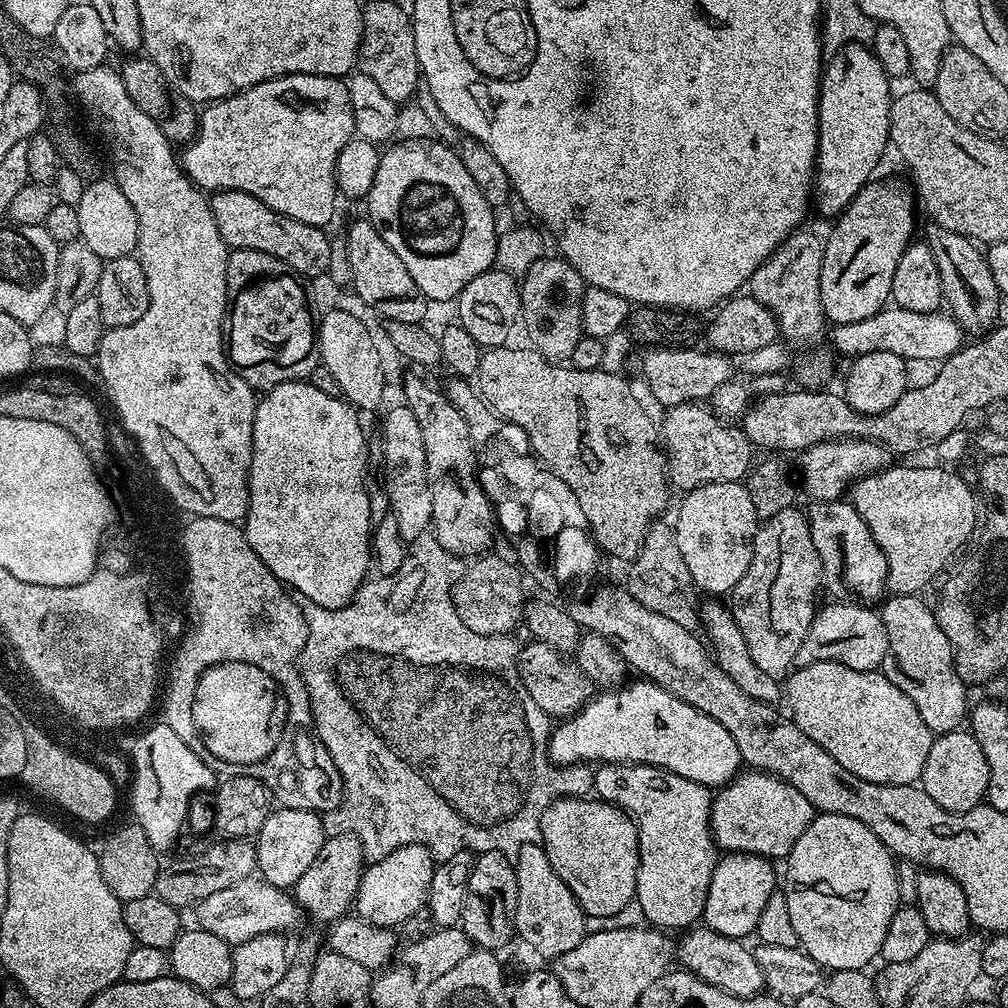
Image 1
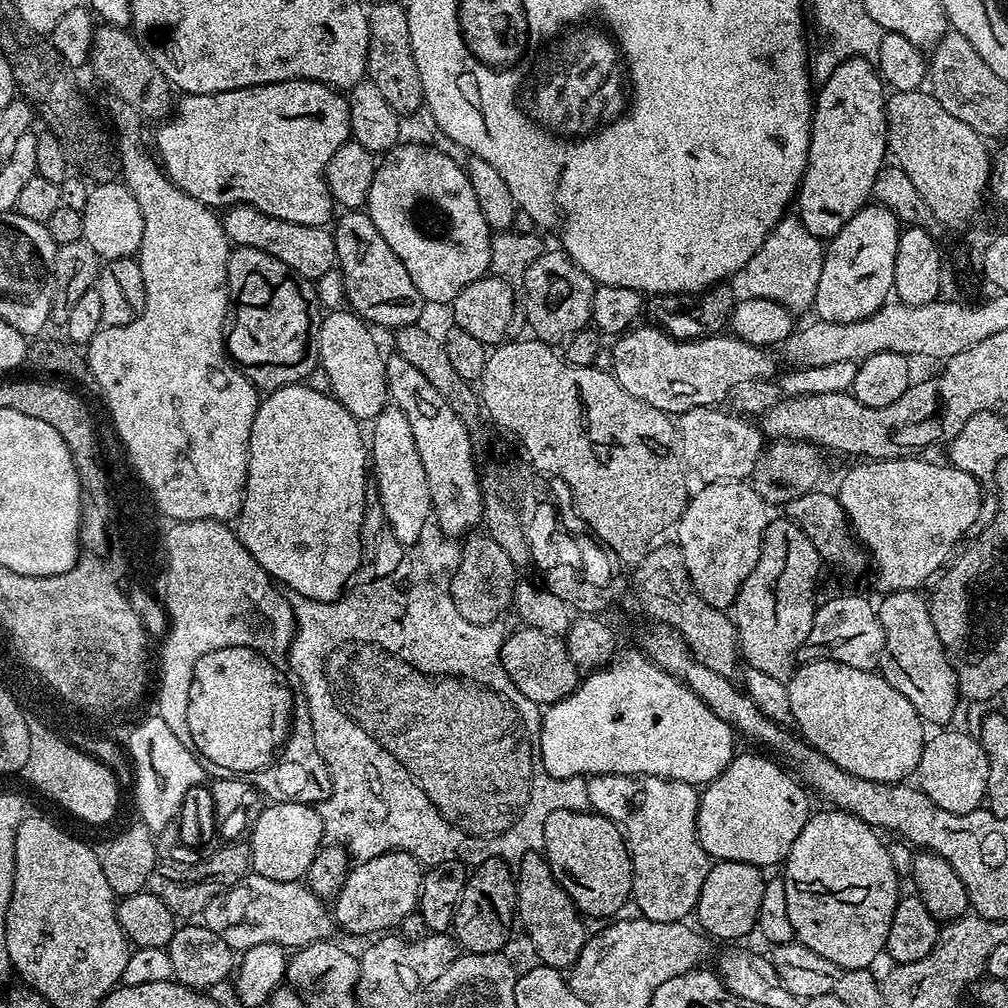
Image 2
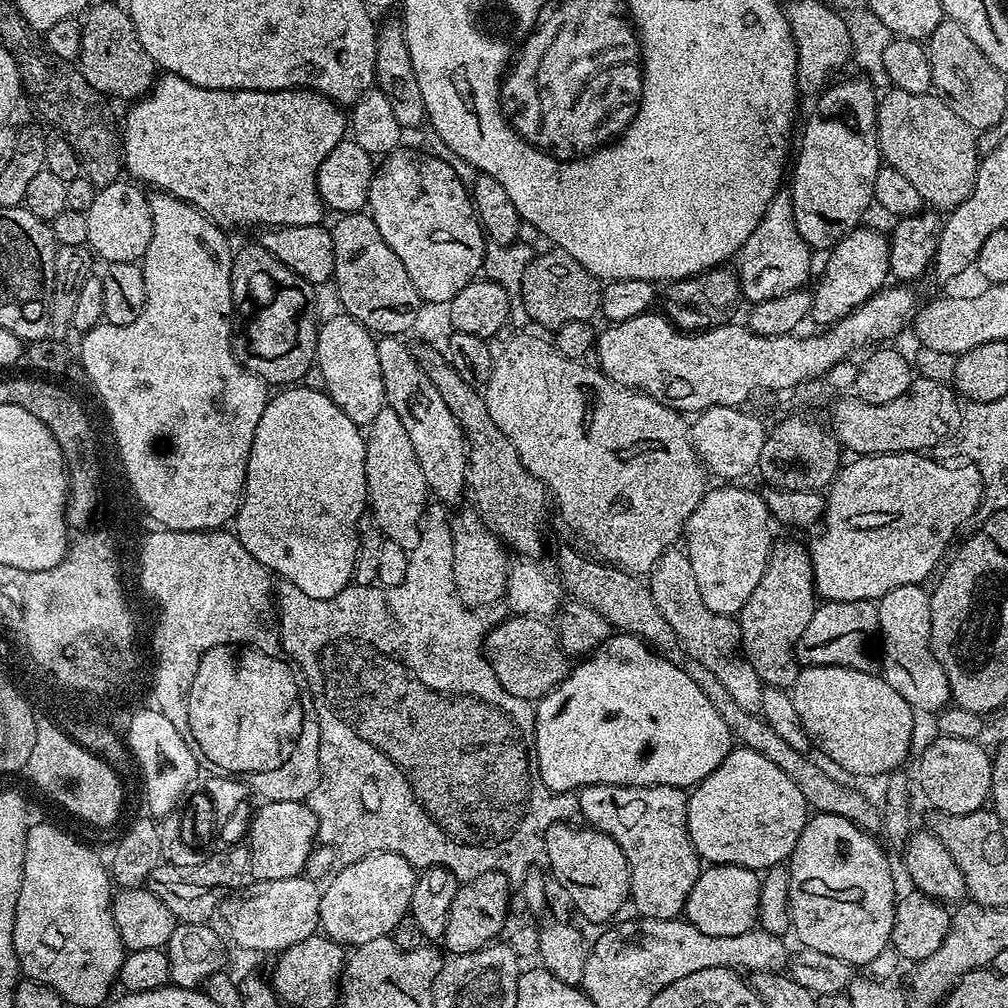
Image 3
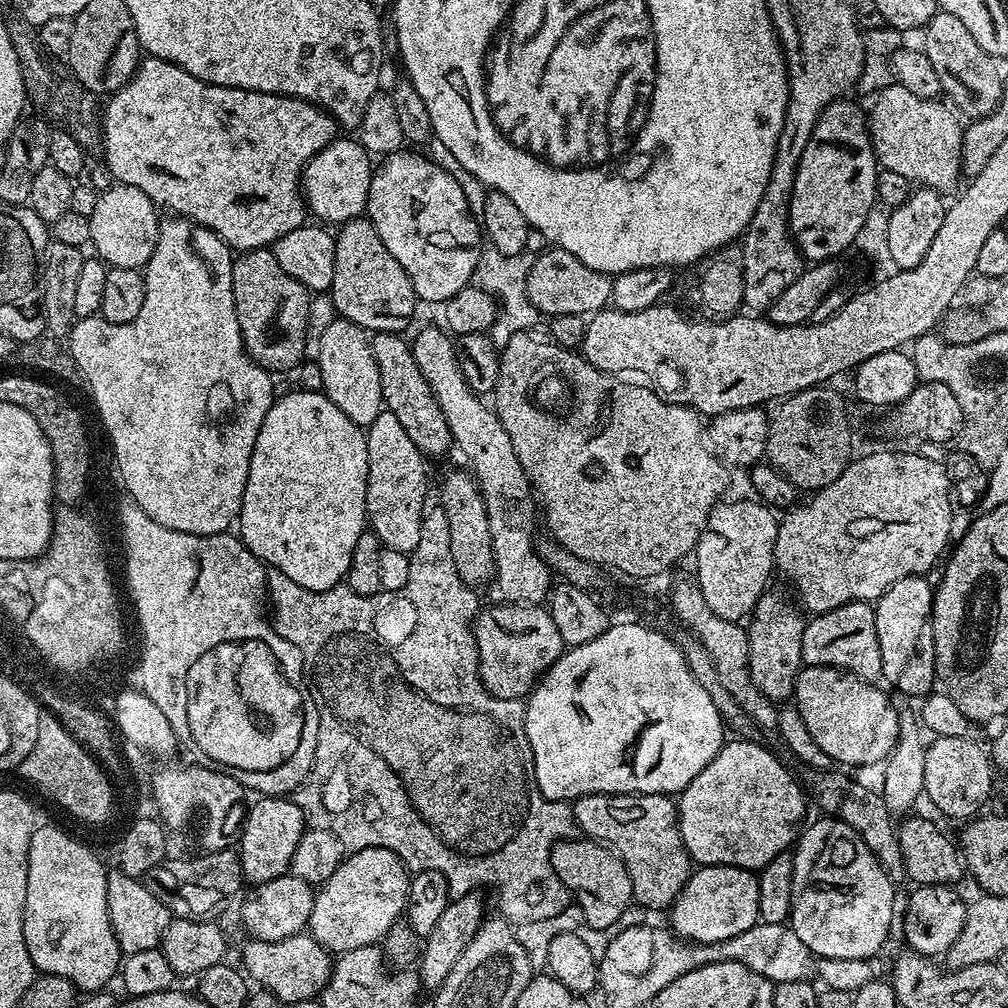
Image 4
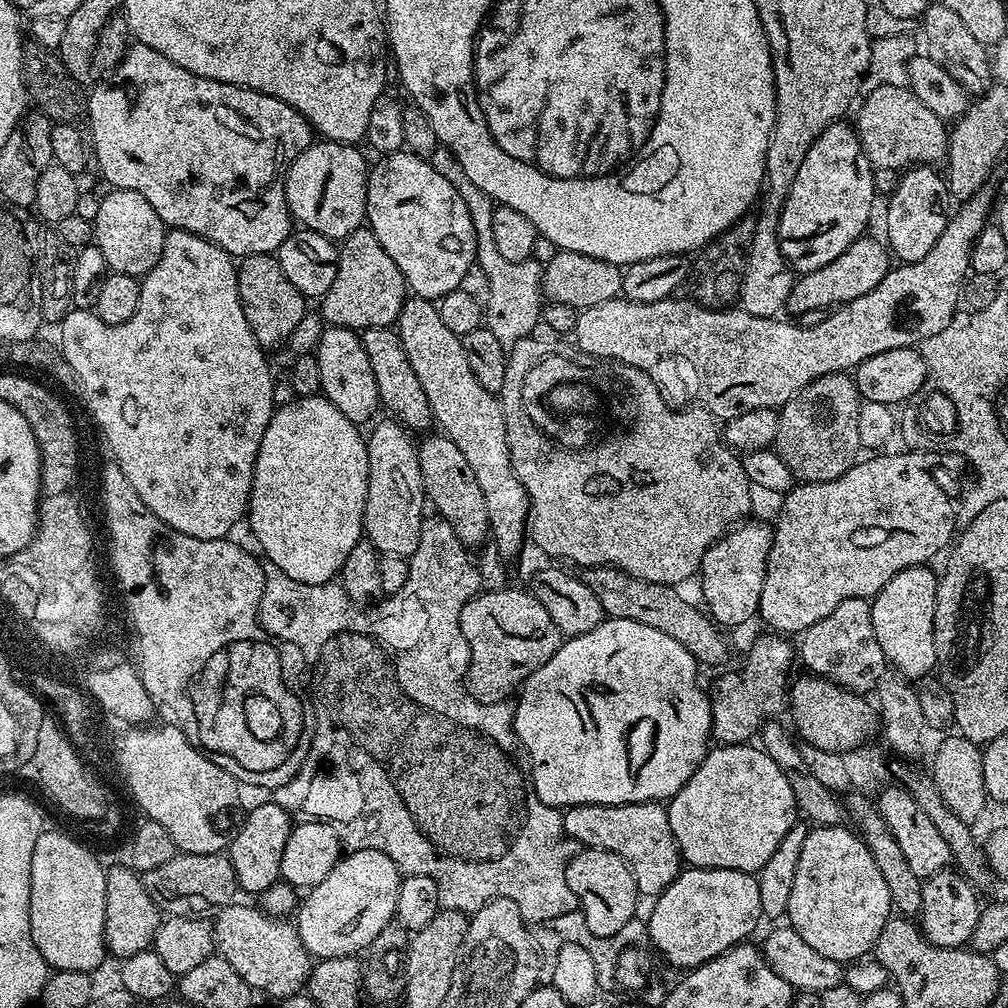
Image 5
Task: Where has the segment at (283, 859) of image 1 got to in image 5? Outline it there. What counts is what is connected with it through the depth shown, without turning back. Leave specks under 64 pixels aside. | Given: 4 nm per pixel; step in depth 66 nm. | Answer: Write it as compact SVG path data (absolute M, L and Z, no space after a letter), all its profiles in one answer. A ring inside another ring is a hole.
M275 802L260 804L246 816L235 829L226 855L234 866L237 885L243 891L245 888L248 892L262 894L281 879L282 852L286 847L286 840L290 837L294 820L282 805Z

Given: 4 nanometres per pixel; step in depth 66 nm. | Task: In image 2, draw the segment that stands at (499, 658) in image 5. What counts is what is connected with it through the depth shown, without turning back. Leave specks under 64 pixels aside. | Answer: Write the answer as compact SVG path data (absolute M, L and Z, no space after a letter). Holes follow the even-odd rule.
M535 626L520 628L513 636L512 633L505 635L504 644L500 647L500 661L510 682L514 682L514 686L518 686L518 690L522 690L522 694L526 694L526 698L538 706L547 706L566 698L579 686L582 679L581 669L577 668L570 658L568 647L564 645L563 639L546 634Z

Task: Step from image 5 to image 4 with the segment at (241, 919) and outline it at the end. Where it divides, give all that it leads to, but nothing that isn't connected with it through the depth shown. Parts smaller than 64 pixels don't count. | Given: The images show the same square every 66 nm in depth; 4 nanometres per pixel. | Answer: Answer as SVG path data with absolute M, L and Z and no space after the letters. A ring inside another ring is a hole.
M289 934L281 940L249 939L244 948L242 968L253 981L257 980L263 991L274 994L281 1005L290 1006L294 1002L315 1000L332 973L333 953L323 948L311 934Z

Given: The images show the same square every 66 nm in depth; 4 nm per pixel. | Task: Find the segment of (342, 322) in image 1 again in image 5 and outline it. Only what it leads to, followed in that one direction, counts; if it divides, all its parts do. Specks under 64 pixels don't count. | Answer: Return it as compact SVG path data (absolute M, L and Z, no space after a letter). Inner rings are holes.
M325 327L314 355L322 373L320 387L324 399L328 400L350 418L353 424L364 426L364 423L381 407L378 394L378 382L374 370L370 370L370 358L366 358L364 342L359 331L350 328Z

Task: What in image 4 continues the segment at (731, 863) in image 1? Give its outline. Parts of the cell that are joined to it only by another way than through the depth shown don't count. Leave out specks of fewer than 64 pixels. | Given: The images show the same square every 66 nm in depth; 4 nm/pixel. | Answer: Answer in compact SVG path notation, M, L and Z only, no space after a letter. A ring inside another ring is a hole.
M725 864L697 867L672 903L671 931L682 940L690 940L694 944L709 944L734 938L734 934L742 934L742 930L750 930L760 920L759 885L757 873L746 868Z

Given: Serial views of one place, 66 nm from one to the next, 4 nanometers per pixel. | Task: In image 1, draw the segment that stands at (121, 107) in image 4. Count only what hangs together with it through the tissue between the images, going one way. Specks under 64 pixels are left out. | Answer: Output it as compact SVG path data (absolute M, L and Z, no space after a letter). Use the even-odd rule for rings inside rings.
M318 74L279 76L207 105L199 113L195 136L183 149L182 167L197 188L205 193L245 192L286 218L319 228L328 226L336 212L338 154L342 154L342 146L352 141L355 130L348 85L341 77Z

